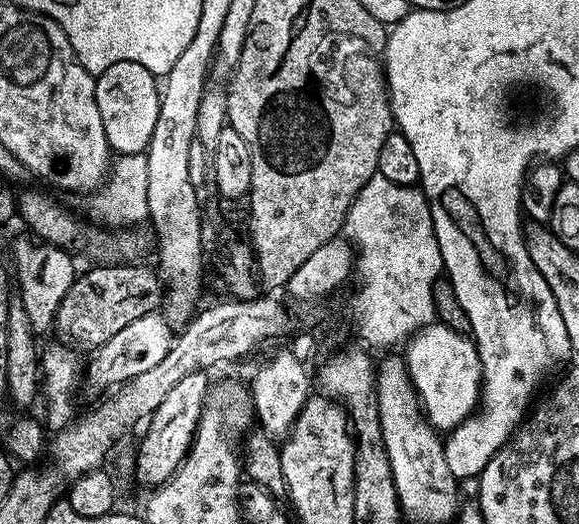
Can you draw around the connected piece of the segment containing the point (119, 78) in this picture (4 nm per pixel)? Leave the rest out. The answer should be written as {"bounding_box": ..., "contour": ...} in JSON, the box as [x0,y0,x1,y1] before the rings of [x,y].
{"bounding_box":[95,63,161,154],"contour":[[[111,63],[107,71],[96,74],[97,86],[95,87],[95,99],[103,119],[103,131],[109,140],[109,148],[114,154],[144,153],[149,147],[151,131],[155,131],[155,119],[159,119],[159,103],[161,91],[158,78],[143,63]]]}

